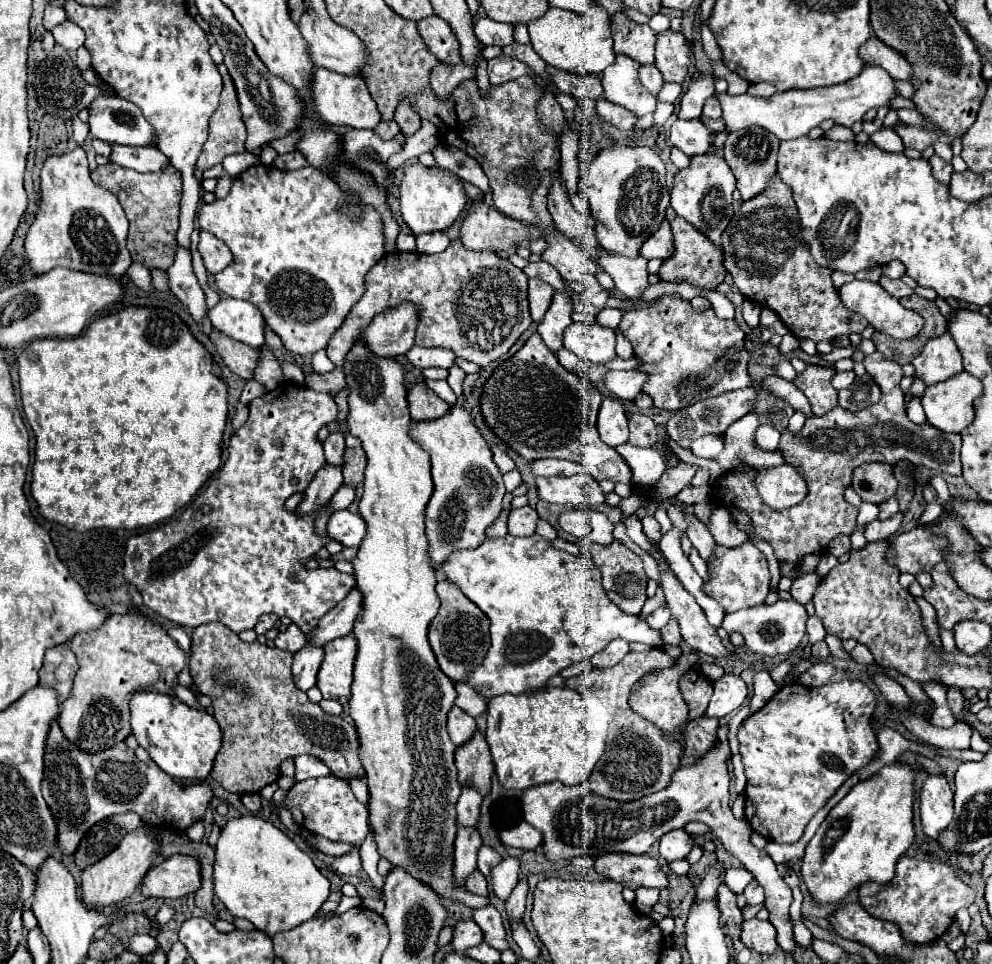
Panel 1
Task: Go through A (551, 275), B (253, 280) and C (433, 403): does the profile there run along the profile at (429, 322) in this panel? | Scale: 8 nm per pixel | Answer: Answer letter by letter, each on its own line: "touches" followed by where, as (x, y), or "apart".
A: touches (525, 273)
B: touches (357, 301)
C: apart

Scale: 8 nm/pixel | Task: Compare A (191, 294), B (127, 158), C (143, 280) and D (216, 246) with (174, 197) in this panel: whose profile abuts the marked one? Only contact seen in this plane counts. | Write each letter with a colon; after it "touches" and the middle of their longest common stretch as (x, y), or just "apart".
A: touches (172, 258)
B: touches (155, 172)
C: touches (142, 265)
D: apart

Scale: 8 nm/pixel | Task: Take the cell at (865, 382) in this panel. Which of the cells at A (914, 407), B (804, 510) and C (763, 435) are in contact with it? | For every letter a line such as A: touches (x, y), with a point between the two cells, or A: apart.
A: apart
B: touches (873, 403)
C: apart

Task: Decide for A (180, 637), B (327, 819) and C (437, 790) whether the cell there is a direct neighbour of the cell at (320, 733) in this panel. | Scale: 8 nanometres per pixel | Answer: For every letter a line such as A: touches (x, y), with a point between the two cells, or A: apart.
A: touches (190, 645)
B: touches (338, 777)
C: touches (359, 751)

